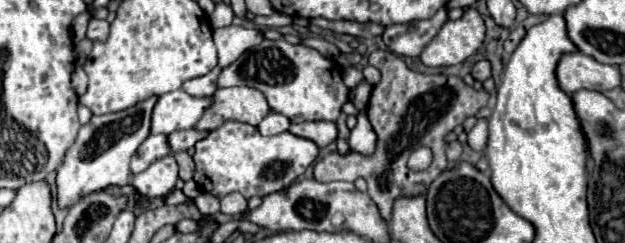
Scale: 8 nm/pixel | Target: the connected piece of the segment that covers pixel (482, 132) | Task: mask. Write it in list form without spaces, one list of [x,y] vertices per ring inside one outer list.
[[[481,118],[481,120],[477,120],[477,124],[473,126],[473,130],[467,134],[469,138],[467,138],[467,144],[473,148],[473,150],[477,150],[477,152],[481,152],[481,150],[485,150],[485,142],[487,142],[487,120],[485,118]]]

